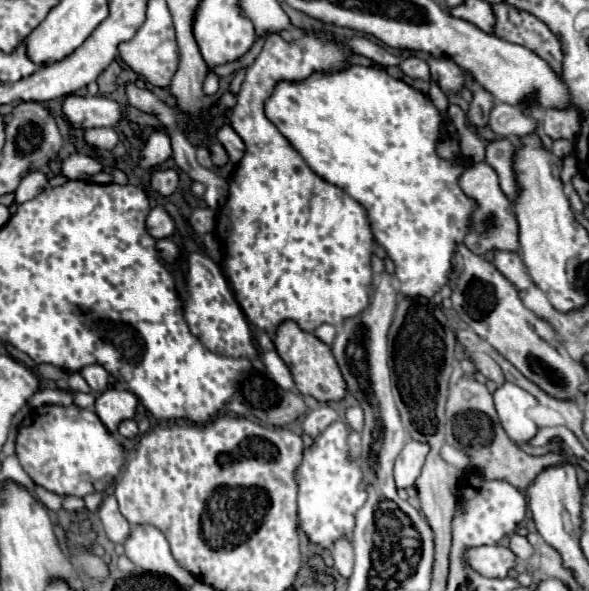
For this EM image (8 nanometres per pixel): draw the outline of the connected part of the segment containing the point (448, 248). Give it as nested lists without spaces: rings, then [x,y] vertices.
[[[352,66],[344,72],[332,72],[332,74],[312,74],[310,78],[306,78],[304,82],[278,82],[278,86],[274,88],[274,94],[266,100],[266,116],[268,120],[288,138],[288,142],[300,152],[300,156],[306,160],[306,164],[326,182],[340,186],[346,194],[350,194],[354,200],[358,200],[370,218],[370,226],[374,232],[374,238],[378,240],[378,244],[388,252],[390,260],[396,264],[396,276],[400,280],[400,292],[406,296],[424,296],[424,298],[432,298],[436,292],[440,292],[442,286],[446,286],[450,282],[450,272],[452,272],[452,256],[454,256],[454,248],[458,244],[464,242],[466,232],[470,232],[470,216],[474,214],[474,208],[478,206],[474,200],[470,200],[462,188],[458,186],[458,180],[464,172],[464,166],[454,164],[452,160],[440,158],[436,152],[436,144],[438,140],[444,136],[446,132],[446,118],[444,114],[432,104],[432,100],[414,90],[412,86],[404,84],[402,80],[392,78],[390,74],[386,74],[386,70],[376,70],[376,68],[368,68],[368,66]]]

